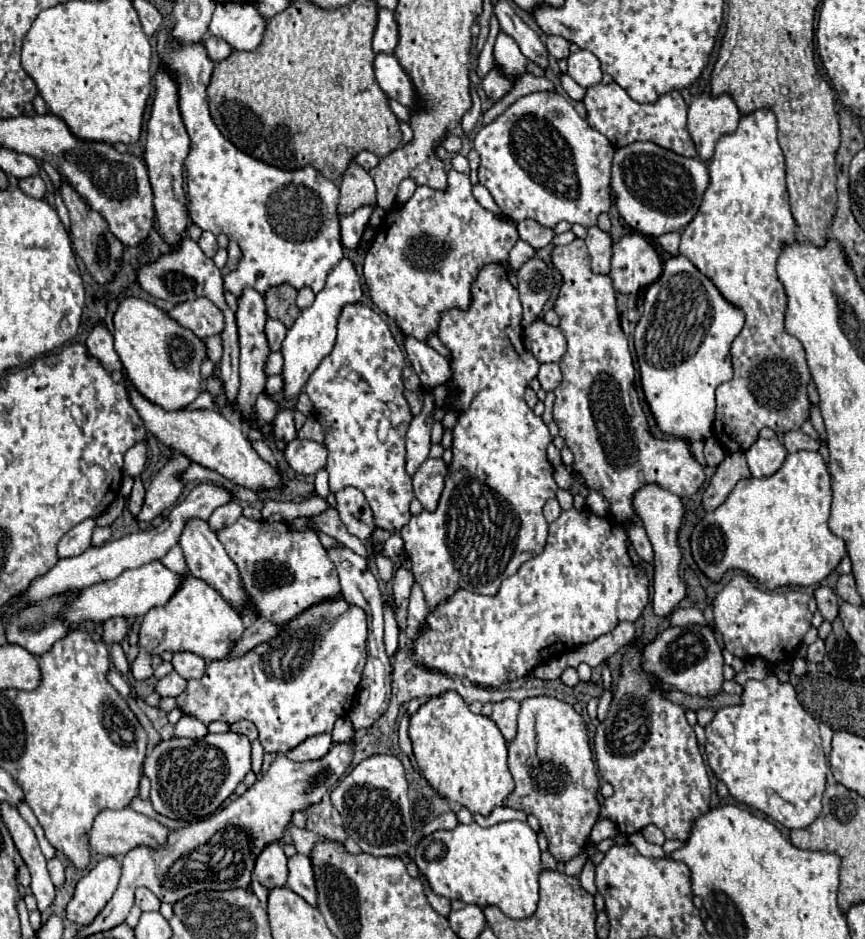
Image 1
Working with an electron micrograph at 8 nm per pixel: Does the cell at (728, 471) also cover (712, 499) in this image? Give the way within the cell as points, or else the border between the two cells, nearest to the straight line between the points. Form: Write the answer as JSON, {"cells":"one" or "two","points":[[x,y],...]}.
{"cells":"one","points":[[715,500]]}

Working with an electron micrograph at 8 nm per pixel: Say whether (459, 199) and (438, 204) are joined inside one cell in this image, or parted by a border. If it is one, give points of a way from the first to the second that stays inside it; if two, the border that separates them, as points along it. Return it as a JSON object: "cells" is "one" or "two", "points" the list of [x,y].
{"cells":"one","points":[[448,207]]}

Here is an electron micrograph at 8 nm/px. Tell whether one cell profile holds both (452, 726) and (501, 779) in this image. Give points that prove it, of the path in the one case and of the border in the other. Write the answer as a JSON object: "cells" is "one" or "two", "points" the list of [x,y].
{"cells":"one","points":[[479,751]]}

